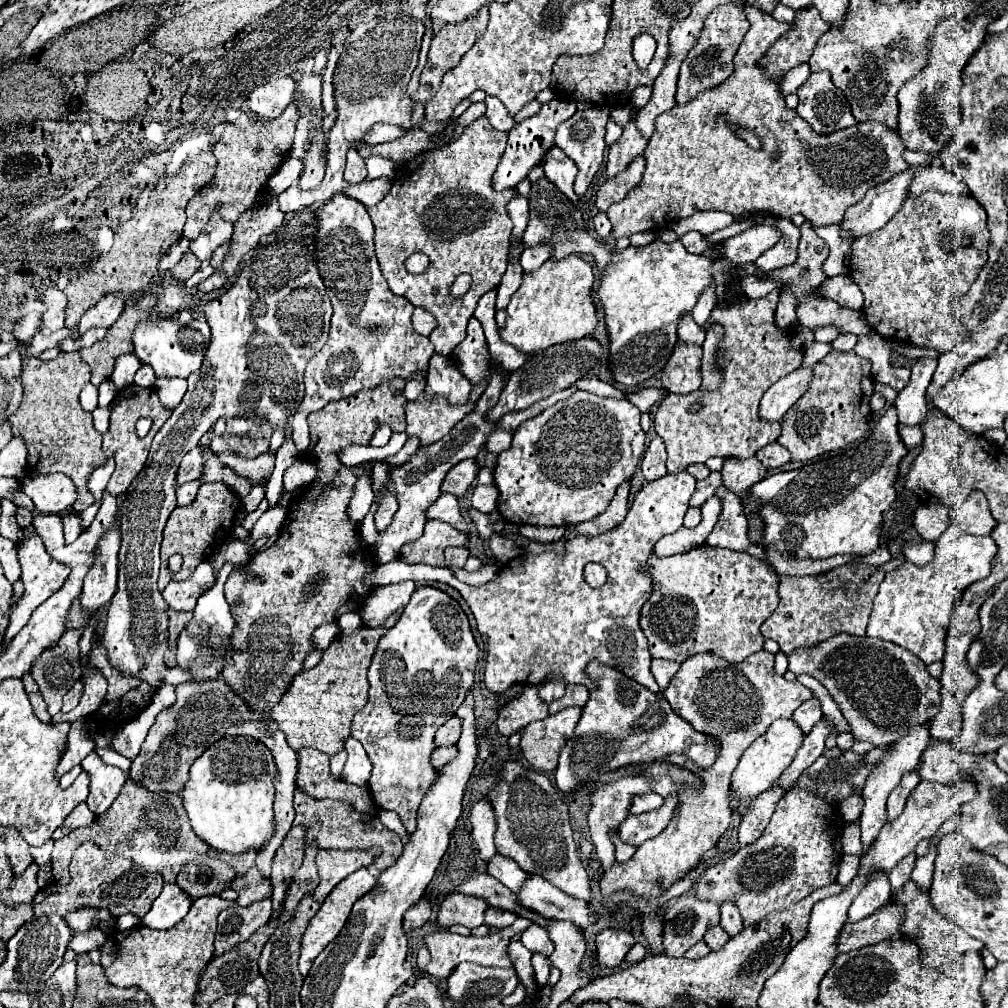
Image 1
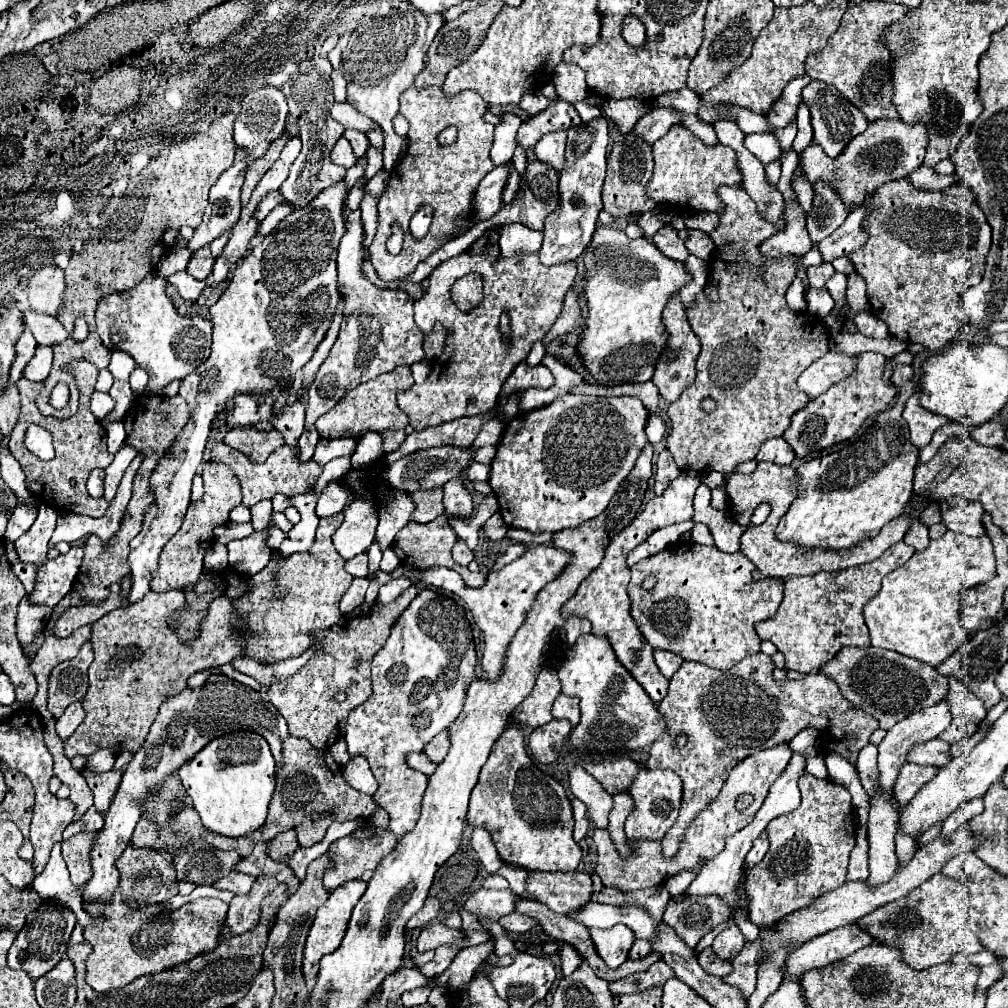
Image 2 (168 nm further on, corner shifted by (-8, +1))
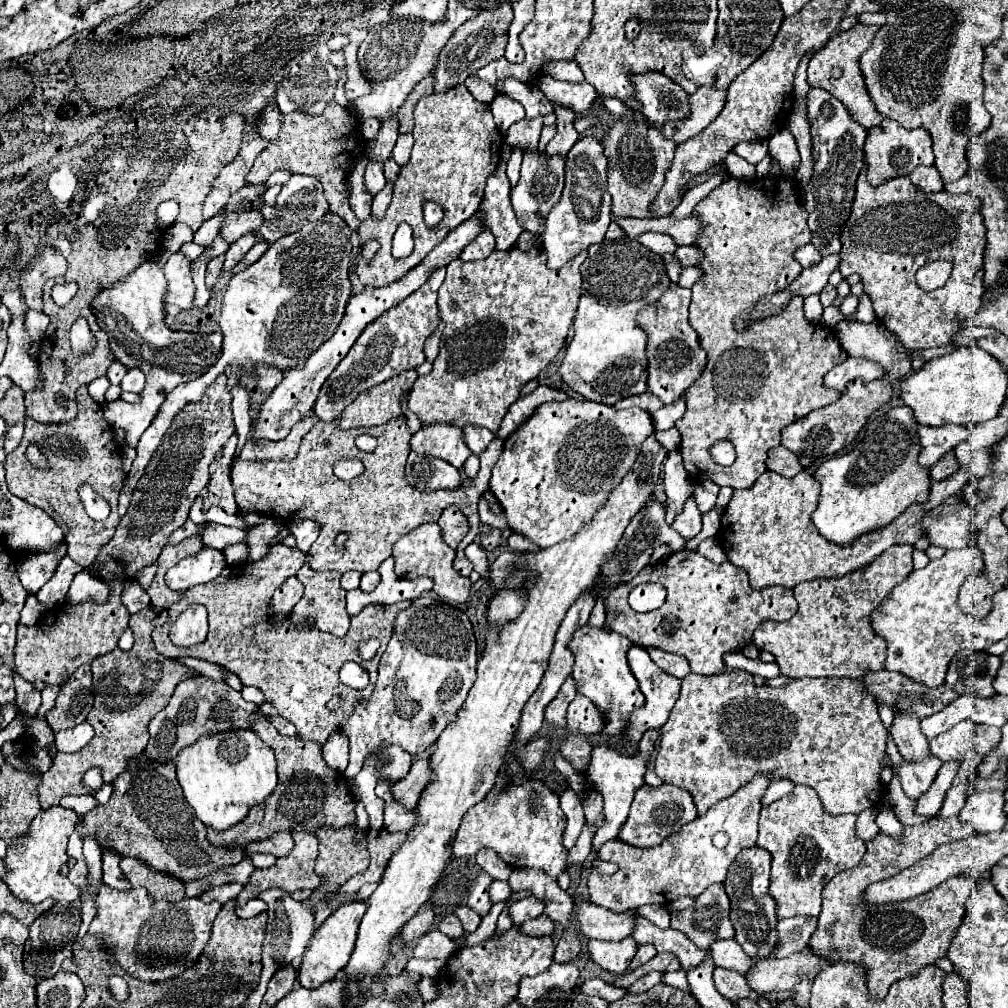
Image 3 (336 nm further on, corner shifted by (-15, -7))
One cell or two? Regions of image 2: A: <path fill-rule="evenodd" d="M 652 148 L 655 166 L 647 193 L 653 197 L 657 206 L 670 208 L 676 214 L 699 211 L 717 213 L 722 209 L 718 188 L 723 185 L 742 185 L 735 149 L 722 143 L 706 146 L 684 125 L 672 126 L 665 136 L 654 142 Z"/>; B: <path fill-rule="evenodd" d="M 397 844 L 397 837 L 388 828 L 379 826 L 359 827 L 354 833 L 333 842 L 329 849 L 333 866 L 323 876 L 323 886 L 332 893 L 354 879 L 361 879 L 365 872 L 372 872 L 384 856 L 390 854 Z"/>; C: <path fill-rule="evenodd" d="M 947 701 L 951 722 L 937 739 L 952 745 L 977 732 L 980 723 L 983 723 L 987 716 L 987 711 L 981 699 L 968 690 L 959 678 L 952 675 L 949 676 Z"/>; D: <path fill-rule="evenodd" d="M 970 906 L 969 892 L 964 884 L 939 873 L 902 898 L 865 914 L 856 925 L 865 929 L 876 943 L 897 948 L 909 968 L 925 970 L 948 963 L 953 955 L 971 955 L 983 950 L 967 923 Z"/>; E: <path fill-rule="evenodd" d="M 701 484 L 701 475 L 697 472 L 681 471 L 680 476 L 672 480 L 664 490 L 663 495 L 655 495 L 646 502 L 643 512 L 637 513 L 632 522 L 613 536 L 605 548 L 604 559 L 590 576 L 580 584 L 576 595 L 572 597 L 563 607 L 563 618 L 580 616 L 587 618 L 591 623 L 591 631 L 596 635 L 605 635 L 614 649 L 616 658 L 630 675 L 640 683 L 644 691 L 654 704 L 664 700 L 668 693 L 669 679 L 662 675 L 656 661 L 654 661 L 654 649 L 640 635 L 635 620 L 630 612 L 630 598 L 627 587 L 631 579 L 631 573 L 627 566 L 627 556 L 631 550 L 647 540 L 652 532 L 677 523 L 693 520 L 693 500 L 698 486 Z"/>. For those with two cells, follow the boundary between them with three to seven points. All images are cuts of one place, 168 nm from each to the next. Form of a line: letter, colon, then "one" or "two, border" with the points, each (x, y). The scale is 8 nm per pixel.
A: one
B: one
C: one
D: one
E: one

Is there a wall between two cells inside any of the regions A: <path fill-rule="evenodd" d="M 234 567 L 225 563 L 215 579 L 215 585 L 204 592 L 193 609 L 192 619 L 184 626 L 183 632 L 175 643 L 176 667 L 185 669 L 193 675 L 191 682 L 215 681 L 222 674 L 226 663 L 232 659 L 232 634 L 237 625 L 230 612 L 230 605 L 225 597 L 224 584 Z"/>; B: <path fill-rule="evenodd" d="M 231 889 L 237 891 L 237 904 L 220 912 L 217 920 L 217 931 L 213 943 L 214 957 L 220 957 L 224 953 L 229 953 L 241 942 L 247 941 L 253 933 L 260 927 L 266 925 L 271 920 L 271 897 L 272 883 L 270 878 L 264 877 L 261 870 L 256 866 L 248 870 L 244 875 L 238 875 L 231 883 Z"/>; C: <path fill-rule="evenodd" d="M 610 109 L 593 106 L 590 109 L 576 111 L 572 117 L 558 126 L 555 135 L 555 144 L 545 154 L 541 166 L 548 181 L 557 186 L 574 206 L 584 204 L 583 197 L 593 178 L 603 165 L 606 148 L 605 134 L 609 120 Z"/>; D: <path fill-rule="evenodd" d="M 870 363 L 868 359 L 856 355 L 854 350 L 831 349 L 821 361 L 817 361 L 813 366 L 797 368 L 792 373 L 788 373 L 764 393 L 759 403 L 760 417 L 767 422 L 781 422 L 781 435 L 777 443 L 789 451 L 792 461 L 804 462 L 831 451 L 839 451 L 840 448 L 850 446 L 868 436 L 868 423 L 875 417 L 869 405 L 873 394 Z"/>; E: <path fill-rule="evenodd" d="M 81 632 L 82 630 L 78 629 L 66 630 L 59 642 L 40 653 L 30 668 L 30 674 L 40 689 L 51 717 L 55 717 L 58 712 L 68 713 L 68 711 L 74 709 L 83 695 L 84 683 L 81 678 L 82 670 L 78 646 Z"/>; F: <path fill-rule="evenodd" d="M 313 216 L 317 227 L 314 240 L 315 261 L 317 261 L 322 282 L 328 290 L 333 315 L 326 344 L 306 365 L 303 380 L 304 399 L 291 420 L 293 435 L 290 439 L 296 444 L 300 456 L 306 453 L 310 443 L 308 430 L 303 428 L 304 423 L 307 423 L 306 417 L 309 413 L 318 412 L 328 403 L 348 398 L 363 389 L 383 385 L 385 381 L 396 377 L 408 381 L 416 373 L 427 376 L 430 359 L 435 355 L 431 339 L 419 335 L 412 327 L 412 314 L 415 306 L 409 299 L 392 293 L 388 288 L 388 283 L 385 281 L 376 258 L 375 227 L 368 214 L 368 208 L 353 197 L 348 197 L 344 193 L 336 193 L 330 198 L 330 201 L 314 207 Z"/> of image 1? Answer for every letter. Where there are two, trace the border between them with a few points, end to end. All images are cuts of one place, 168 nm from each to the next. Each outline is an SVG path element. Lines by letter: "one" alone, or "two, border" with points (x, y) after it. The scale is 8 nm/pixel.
A: one
B: two, border (270, 898), (266, 897), (247, 905), (236, 904)
C: two, border (554, 144), (576, 165), (577, 176), (572, 182), (572, 187), (578, 195), (583, 196)
D: two, border (813, 366), (806, 390), (784, 413), (781, 421)
E: two, border (80, 678), (63, 695), (61, 711)
F: one

